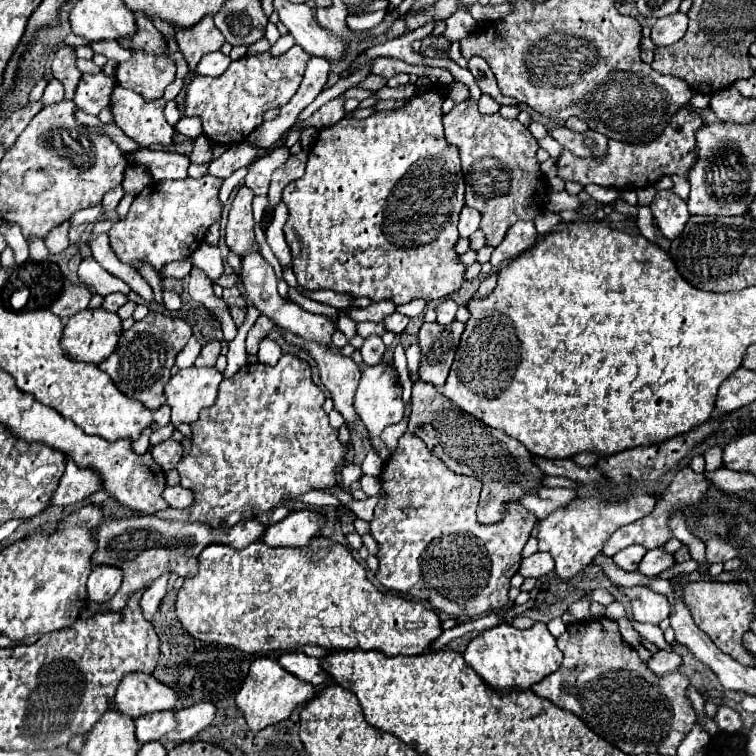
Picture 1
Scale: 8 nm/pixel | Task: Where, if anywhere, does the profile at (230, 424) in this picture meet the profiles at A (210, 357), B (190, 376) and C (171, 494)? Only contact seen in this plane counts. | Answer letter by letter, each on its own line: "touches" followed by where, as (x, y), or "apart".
A: apart
B: touches (211, 405)
C: touches (191, 503)

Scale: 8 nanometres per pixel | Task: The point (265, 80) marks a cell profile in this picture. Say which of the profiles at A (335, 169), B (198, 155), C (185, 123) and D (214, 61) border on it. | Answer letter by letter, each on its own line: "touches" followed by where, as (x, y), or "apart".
A: apart
B: touches (207, 138)
C: touches (199, 118)
D: touches (217, 75)

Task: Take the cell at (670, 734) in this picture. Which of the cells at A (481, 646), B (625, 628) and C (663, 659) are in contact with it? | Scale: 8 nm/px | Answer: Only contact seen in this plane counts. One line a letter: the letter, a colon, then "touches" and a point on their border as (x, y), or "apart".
A: touches (557, 667)
B: touches (622, 636)
C: touches (657, 673)

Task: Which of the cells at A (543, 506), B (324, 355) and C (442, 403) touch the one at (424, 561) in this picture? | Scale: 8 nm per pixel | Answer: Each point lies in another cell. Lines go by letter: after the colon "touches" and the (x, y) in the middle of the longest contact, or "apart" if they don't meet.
A: touches (530, 511)
B: apart
C: touches (466, 475)

